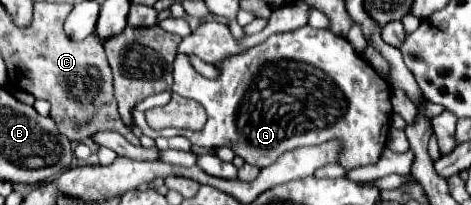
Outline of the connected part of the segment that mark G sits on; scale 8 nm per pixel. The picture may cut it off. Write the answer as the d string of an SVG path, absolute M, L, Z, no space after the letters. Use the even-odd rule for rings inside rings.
M302 26L292 32L274 34L240 54L226 56L220 60L218 68L218 78L204 78L190 66L186 56L178 56L174 60L172 88L142 100L132 112L142 134L150 138L184 136L198 148L228 146L256 168L270 166L288 150L330 140L342 144L338 164L344 170L376 164L380 160L388 136L386 126L392 114L390 86L346 38L328 30ZM174 92L206 108L208 122L200 132L148 128L144 112L168 104Z

